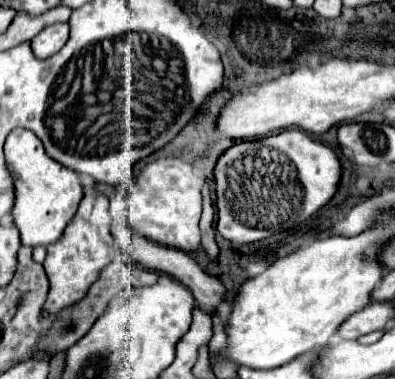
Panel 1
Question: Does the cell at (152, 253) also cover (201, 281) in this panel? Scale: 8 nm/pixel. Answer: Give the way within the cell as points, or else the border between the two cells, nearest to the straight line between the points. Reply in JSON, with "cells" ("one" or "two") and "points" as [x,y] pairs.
{"cells":"one","points":[[199,279]]}

